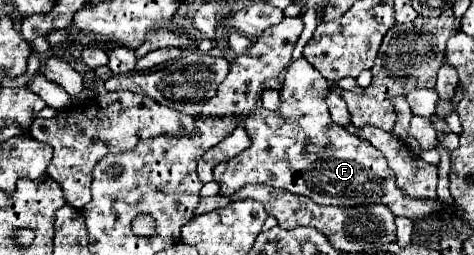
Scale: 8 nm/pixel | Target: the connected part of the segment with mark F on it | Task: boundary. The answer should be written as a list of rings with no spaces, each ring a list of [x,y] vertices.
[[[305,58],[293,60],[285,70],[285,82],[281,88],[283,114],[279,110],[269,112],[265,108],[251,112],[243,122],[249,132],[251,146],[233,160],[215,166],[213,176],[221,186],[221,194],[231,196],[245,184],[267,184],[309,196],[317,204],[385,204],[395,216],[407,216],[411,220],[441,212],[443,206],[439,200],[407,198],[403,190],[395,186],[393,170],[387,166],[383,154],[369,142],[359,140],[343,126],[331,122],[325,104],[327,92],[331,92],[329,82]]]

